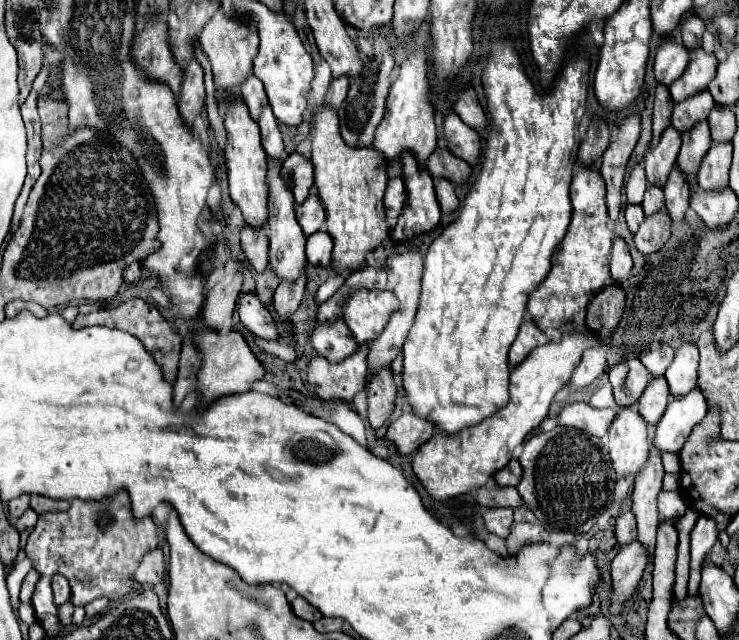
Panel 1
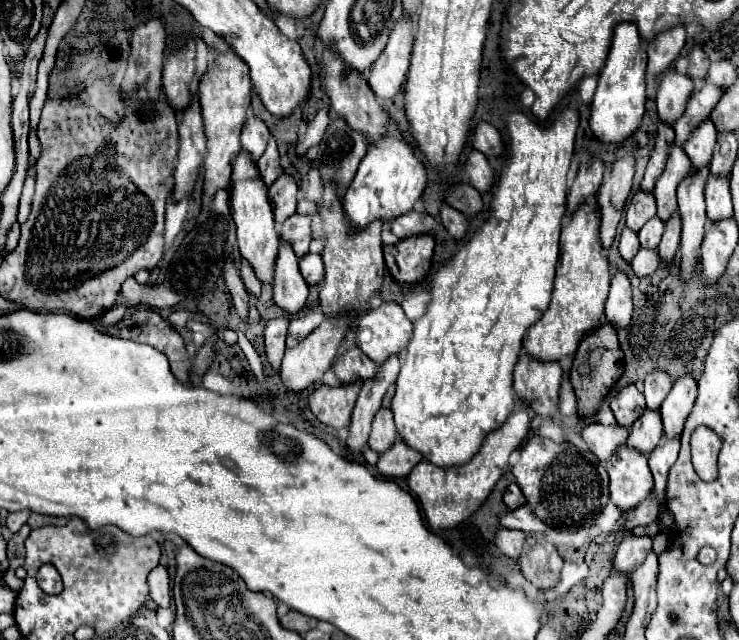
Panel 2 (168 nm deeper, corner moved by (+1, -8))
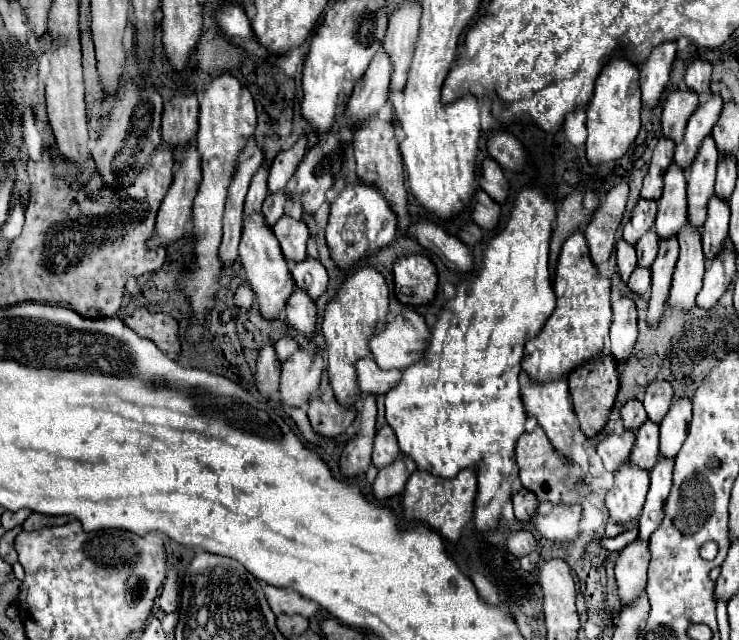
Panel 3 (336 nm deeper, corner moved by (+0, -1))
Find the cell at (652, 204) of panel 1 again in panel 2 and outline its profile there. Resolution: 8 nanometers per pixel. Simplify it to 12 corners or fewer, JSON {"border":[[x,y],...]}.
{"border":[[650,218],[640,234],[640,248],[658,248],[664,222]]}

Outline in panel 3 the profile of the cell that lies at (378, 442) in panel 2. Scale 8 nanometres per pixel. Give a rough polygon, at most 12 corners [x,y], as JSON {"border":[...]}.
{"border":[[385,423],[375,435],[373,463],[389,465],[399,455],[399,443]]}

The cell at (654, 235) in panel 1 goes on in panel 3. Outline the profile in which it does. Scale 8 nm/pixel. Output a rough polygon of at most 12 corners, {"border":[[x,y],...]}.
{"border":[[639,267],[629,277],[631,291],[643,295],[651,287],[649,267]]}

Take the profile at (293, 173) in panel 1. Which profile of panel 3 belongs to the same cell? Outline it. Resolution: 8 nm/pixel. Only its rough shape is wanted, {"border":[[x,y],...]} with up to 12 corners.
{"border":[[269,193],[263,203],[263,215],[269,225],[283,217],[287,193]]}

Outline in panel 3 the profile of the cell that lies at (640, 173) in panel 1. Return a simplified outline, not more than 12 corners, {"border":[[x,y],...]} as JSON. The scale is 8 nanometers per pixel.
{"border":[[639,199],[623,227],[623,239],[635,245],[653,227],[655,199]]}

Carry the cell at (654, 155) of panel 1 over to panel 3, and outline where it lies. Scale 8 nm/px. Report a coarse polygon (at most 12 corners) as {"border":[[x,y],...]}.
{"border":[[673,161],[665,173],[655,231],[677,235],[687,221],[685,171]]}

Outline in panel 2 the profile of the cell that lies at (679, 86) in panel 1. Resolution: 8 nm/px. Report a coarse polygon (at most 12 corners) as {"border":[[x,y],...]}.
{"border":[[700,84],[684,116],[674,124],[676,146],[710,118],[722,90]]}

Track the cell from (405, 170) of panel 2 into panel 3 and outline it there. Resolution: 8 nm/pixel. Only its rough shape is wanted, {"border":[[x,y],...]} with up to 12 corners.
{"border":[[347,181],[325,233],[335,263],[389,245],[397,213],[379,185]]}

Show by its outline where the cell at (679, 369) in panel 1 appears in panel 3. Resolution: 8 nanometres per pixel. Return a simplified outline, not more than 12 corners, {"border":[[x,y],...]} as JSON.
{"border":[[675,397],[661,421],[661,455],[685,441],[691,399]]}

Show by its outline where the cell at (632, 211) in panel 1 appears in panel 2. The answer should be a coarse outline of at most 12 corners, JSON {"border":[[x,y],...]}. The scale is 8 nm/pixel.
{"border":[[624,228],[618,246],[620,256],[632,262],[640,250],[638,234]]}

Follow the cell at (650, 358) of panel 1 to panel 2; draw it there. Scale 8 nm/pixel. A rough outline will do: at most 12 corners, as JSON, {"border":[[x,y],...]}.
{"border":[[654,370],[644,380],[648,410],[658,410],[672,388],[666,372]]}

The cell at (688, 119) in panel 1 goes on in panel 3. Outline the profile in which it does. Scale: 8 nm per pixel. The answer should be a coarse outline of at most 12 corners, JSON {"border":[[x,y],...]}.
{"border":[[707,135],[687,173],[687,217],[705,223],[717,145]]}

